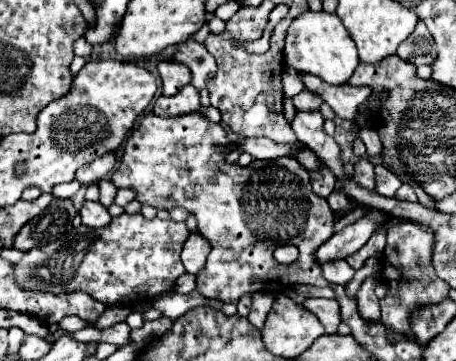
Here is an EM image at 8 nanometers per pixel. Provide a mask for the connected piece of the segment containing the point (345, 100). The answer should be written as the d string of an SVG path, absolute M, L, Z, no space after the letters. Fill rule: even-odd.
M298 73L304 87L320 95L340 119L356 119L360 103L364 103L370 95L370 87L352 87L352 85L328 85L322 79L310 73Z

